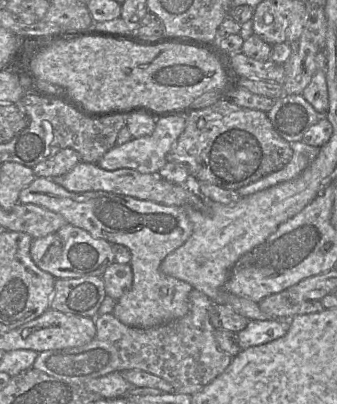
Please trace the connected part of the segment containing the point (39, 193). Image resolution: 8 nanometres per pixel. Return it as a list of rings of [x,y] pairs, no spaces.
[[[36,177],[24,187],[19,193],[18,203],[41,206],[61,215],[67,223],[87,231],[94,238],[128,248],[131,253],[132,285],[116,301],[112,312],[123,324],[150,328],[177,320],[188,313],[192,286],[160,271],[163,259],[180,247],[192,233],[192,225],[182,207],[104,191],[74,193],[45,177]]]

